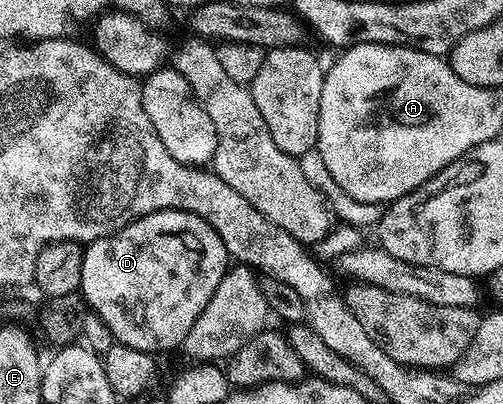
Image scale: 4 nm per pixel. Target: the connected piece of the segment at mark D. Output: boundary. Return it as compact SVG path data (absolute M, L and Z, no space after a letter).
M163 208L138 217L119 232L85 245L80 296L85 307L103 320L117 343L159 354L182 345L185 335L212 298L227 269L224 242L220 242L220 234L216 234L204 218L191 212Z

